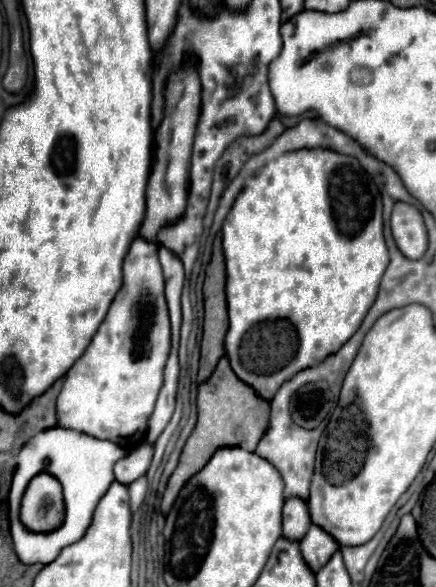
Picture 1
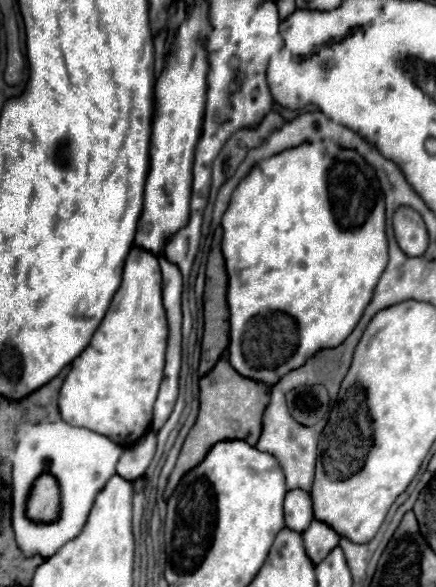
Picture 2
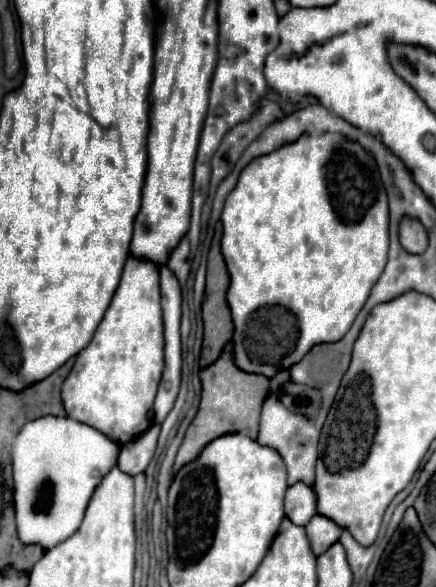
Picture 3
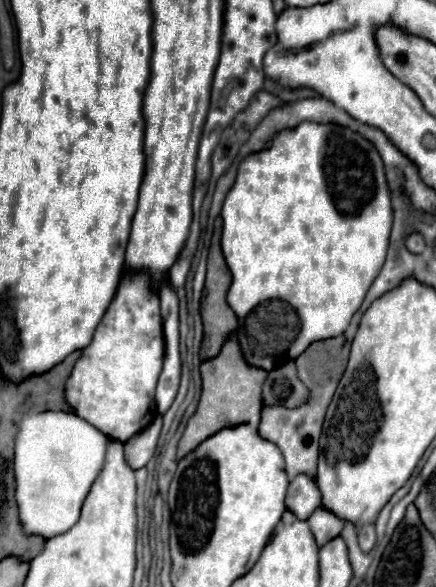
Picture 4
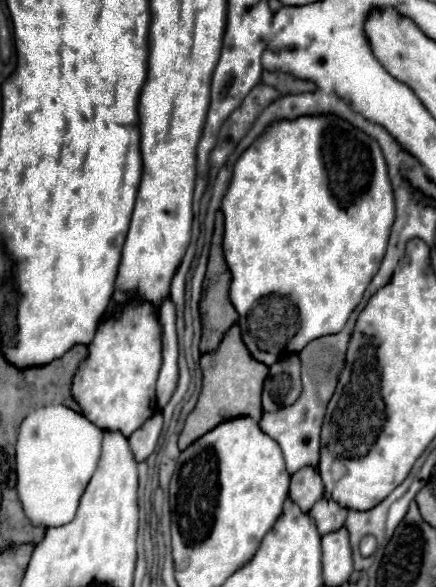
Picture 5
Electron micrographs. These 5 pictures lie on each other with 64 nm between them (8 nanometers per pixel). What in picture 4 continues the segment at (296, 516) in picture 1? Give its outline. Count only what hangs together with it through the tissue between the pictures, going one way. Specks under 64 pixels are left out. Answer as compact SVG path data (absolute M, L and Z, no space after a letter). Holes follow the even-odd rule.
M298 474L286 492L286 508L294 510L298 518L306 520L310 516L310 512L314 512L314 508L318 508L322 502L318 484L314 478L310 478L308 474Z

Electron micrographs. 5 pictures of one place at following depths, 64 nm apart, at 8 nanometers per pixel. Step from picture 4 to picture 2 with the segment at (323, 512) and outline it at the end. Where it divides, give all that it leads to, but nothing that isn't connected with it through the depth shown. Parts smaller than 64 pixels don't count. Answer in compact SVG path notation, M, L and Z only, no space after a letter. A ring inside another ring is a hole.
M312 520L312 524L304 530L302 536L306 540L306 552L314 556L316 564L324 560L330 554L330 550L338 546L338 540L340 540L338 532L320 520Z

